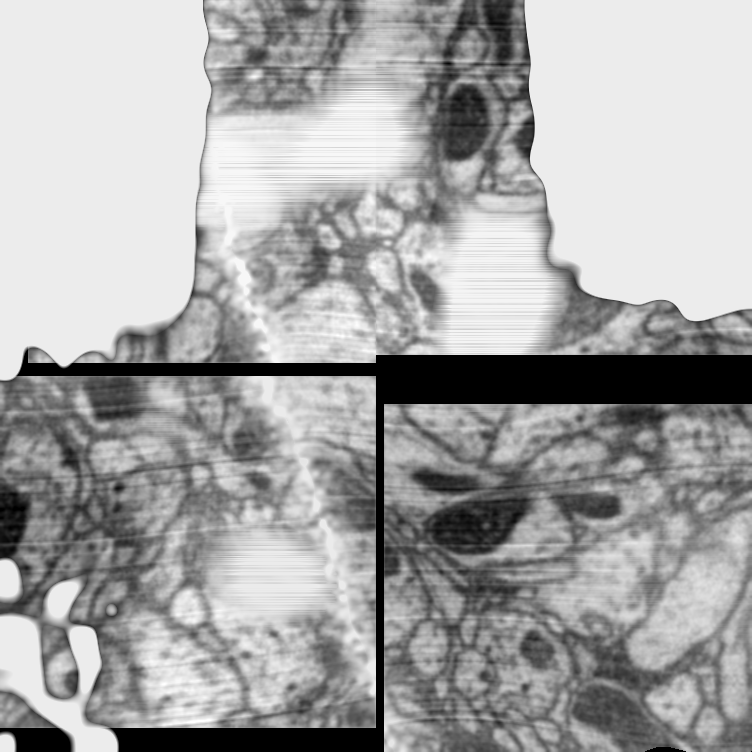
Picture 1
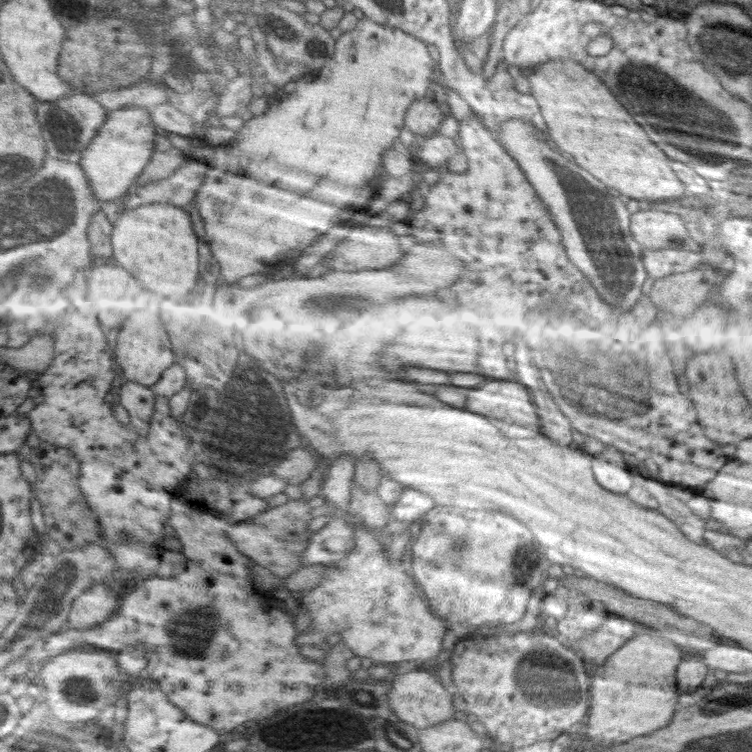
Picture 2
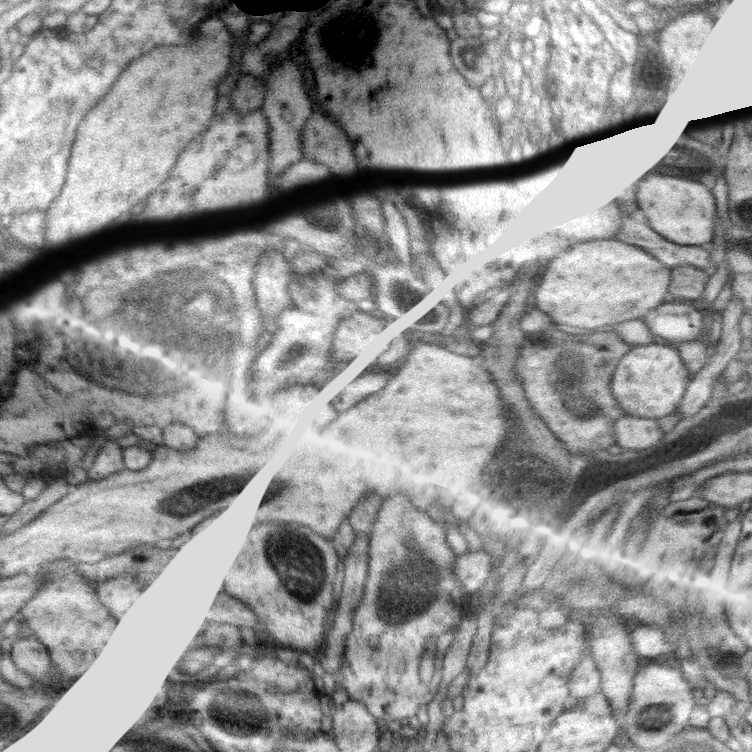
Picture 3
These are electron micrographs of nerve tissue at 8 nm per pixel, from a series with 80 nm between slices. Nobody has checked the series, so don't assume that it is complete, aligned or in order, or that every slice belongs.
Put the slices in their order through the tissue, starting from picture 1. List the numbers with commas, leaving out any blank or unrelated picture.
1, 3, 2

